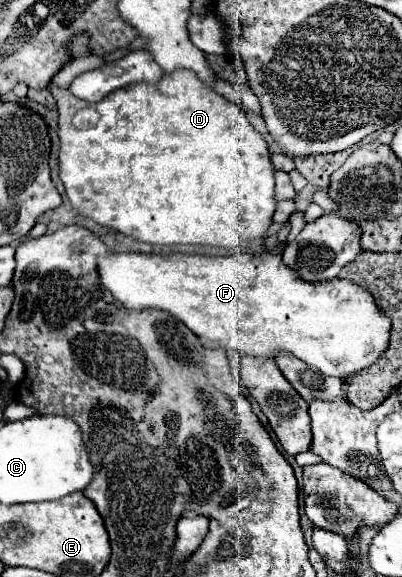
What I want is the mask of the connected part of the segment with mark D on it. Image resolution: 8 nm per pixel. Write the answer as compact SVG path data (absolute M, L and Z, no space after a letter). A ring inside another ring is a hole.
M179 71L179 73L171 73L171 77L163 75L163 79L159 79L155 85L131 85L131 89L119 89L119 93L113 93L111 97L105 97L103 101L99 101L99 105L87 105L85 101L75 99L67 89L59 89L57 85L49 83L47 85L49 93L55 97L57 107L59 107L59 139L61 139L61 153L59 153L59 177L67 189L67 199L73 205L73 209L77 209L83 217L99 223L101 227L107 227L115 233L133 237L141 243L149 243L149 245L163 245L163 247L219 247L225 251L247 251L247 253L263 253L265 249L265 233L269 229L269 225L273 223L273 213L275 213L275 179L273 179L273 165L271 165L271 155L267 149L267 143L263 139L263 135L249 123L245 111L227 101L225 97L217 95L217 93L207 93L207 89L203 89L203 83L199 81L199 77L195 77L195 73L187 73L187 71ZM83 107L91 107L99 113L99 121L93 127L87 129L77 129L71 119L73 115L83 109Z

